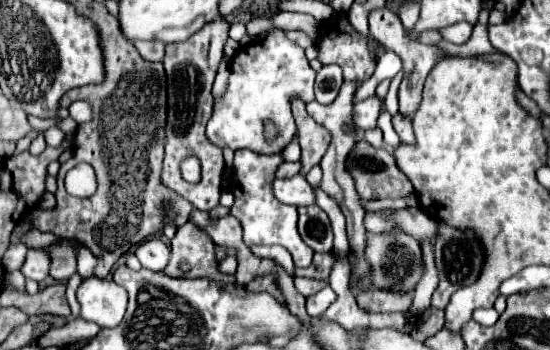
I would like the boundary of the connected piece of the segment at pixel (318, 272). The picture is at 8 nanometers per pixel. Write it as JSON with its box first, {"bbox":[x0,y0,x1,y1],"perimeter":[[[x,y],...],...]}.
{"bbox":[296,253,334,279],"perimeter":[[[314,253],[312,265],[308,269],[296,271],[296,275],[298,277],[312,277],[312,279],[328,279],[332,263],[334,263],[332,253]]]}

